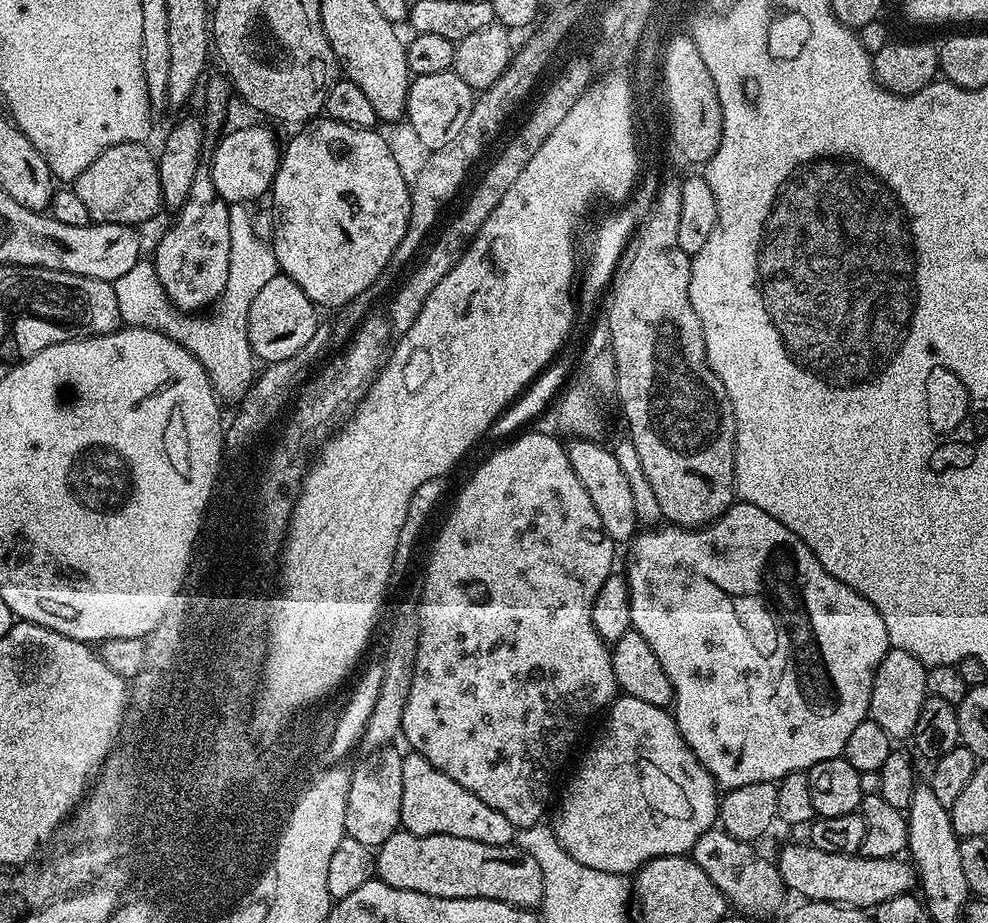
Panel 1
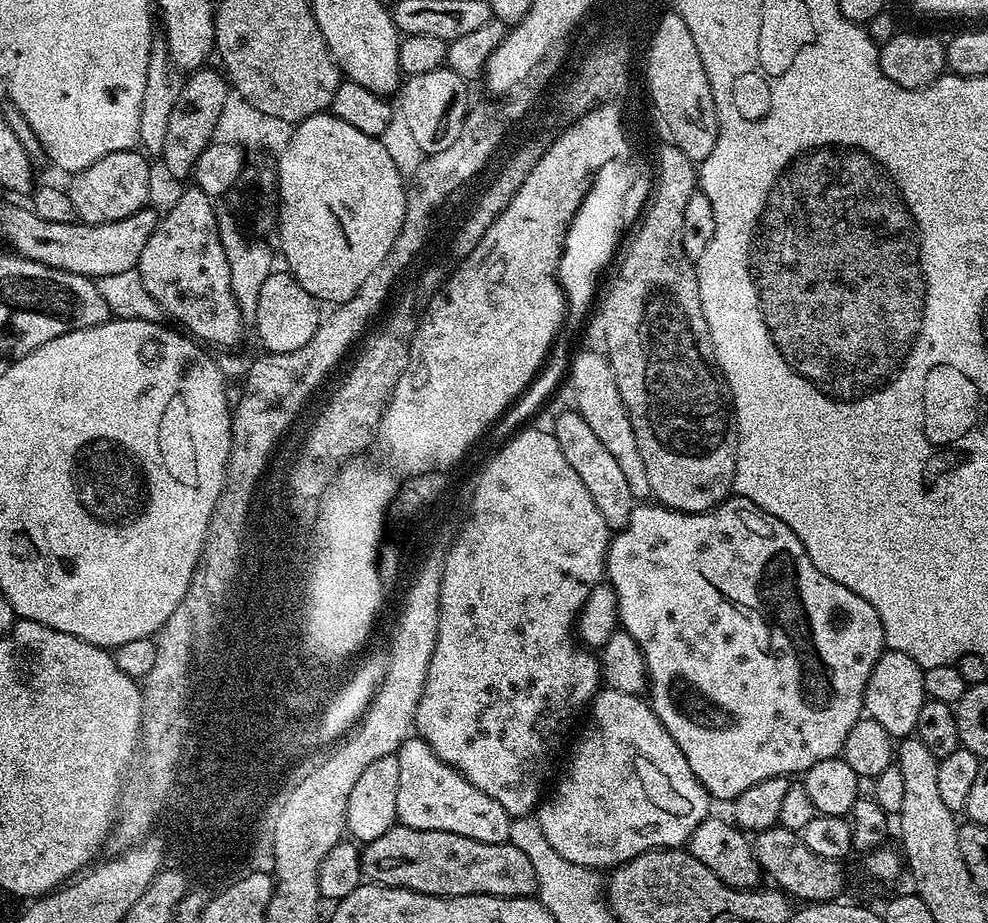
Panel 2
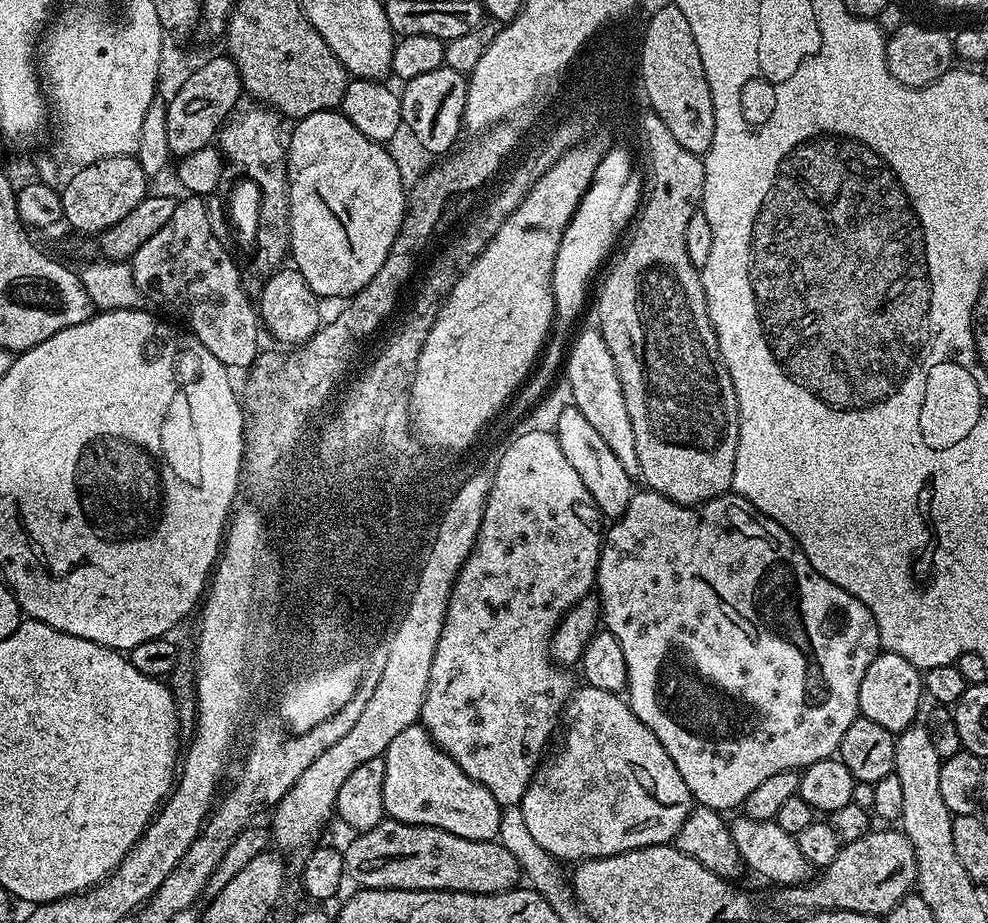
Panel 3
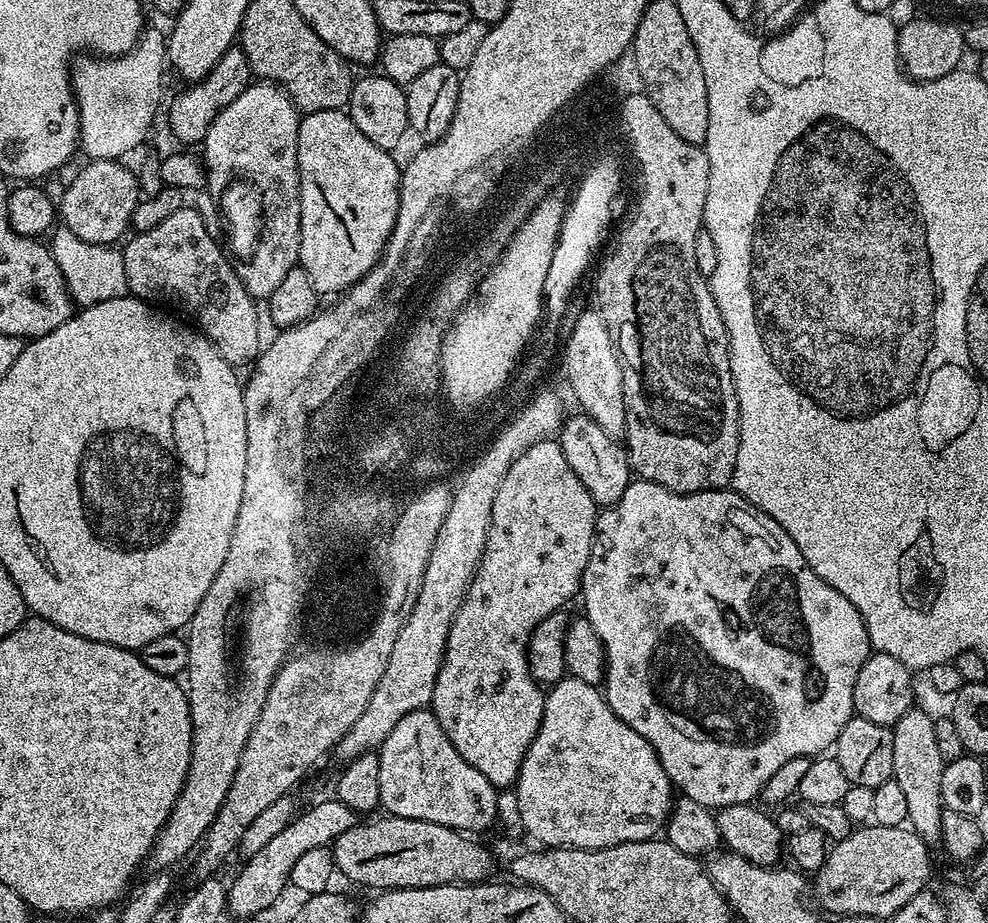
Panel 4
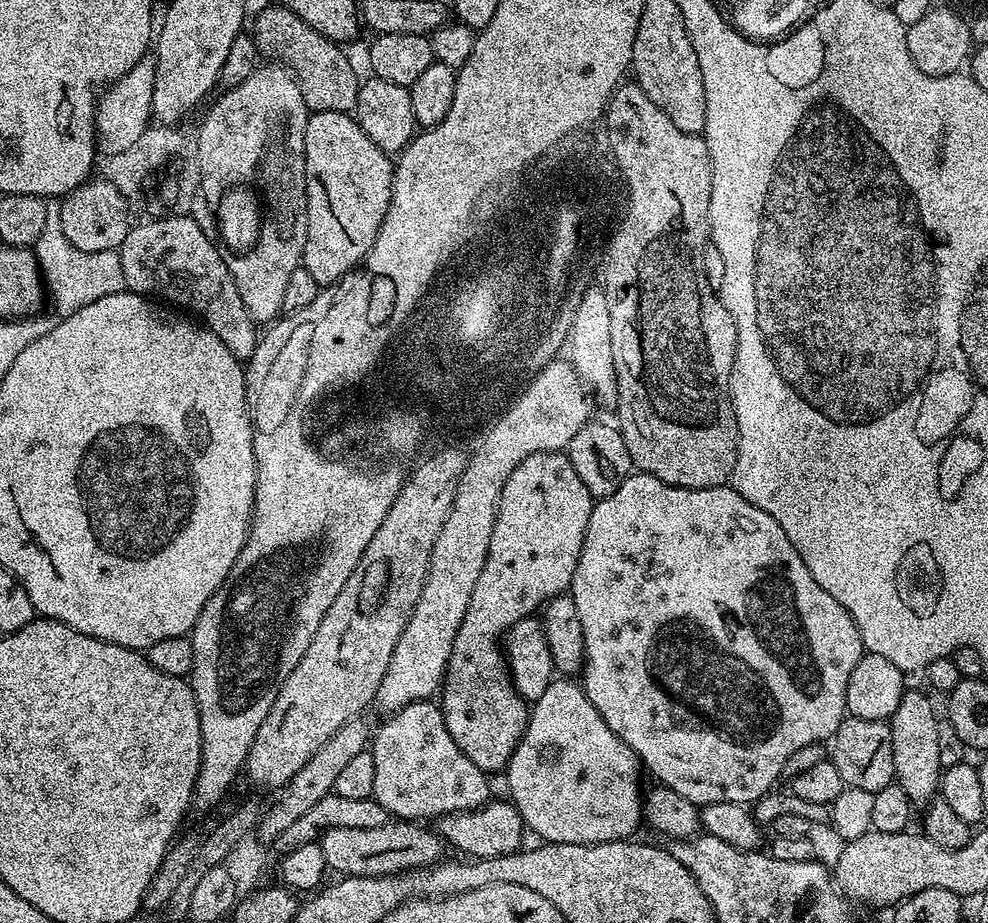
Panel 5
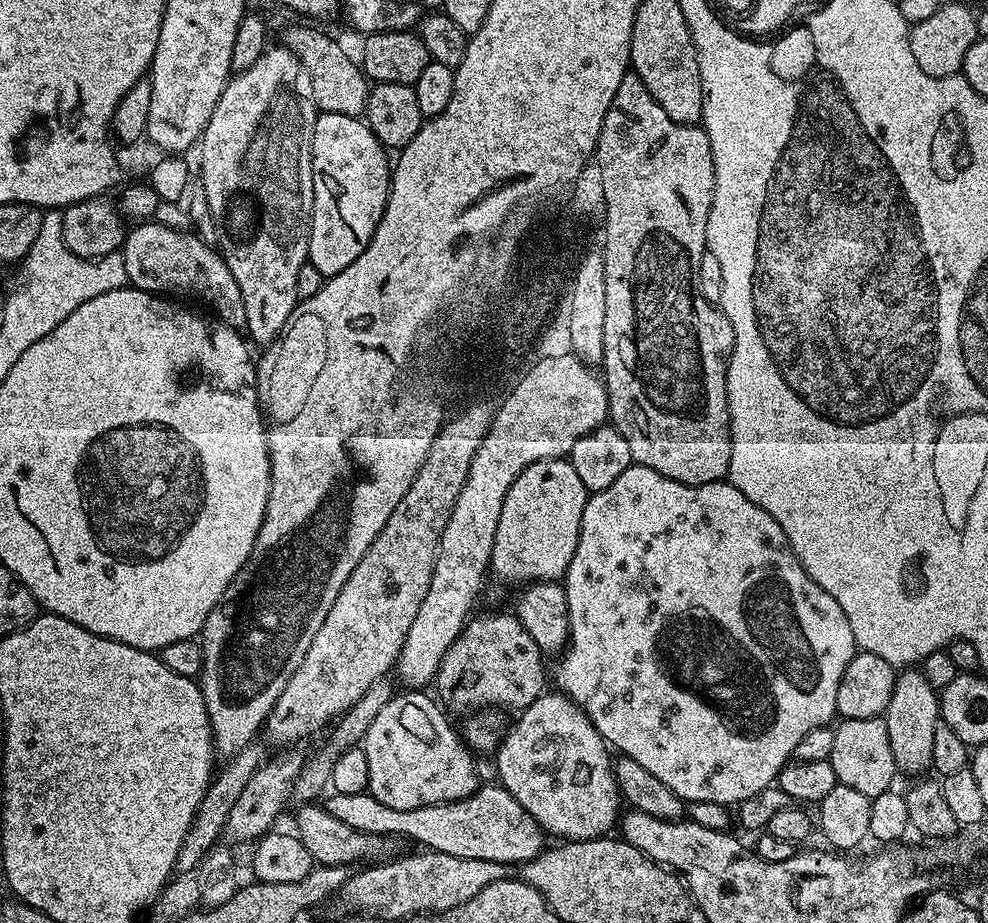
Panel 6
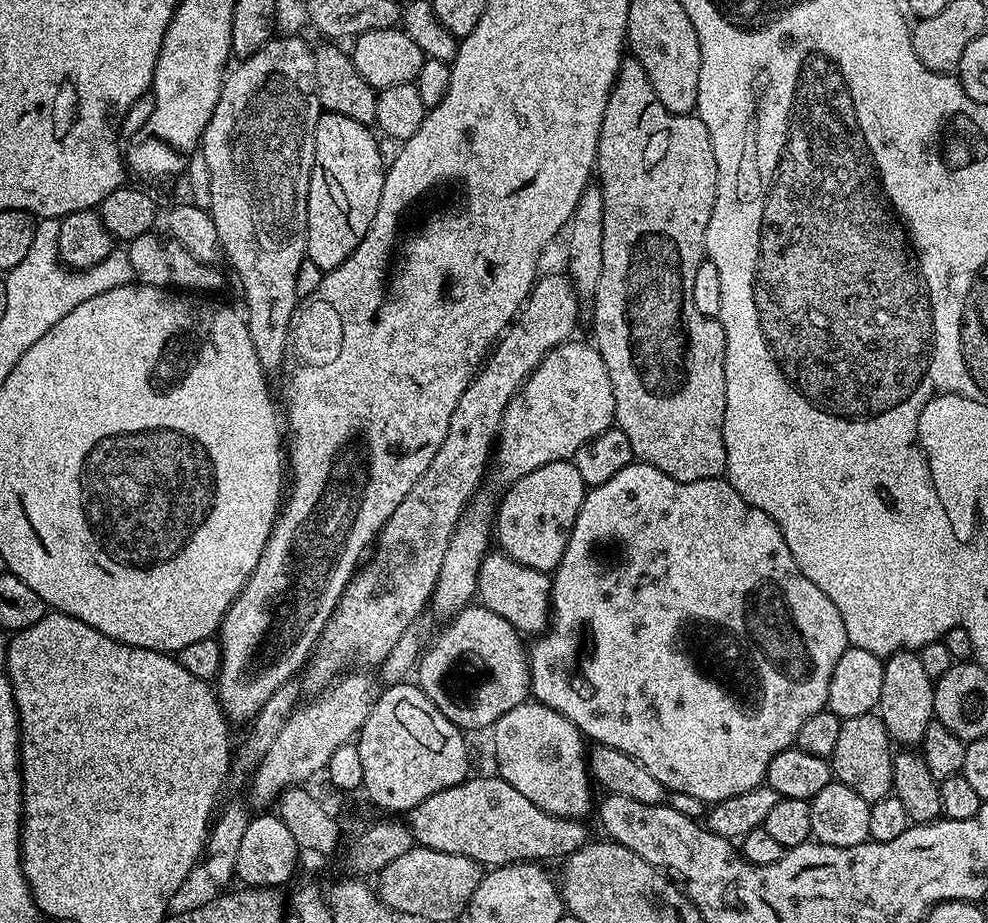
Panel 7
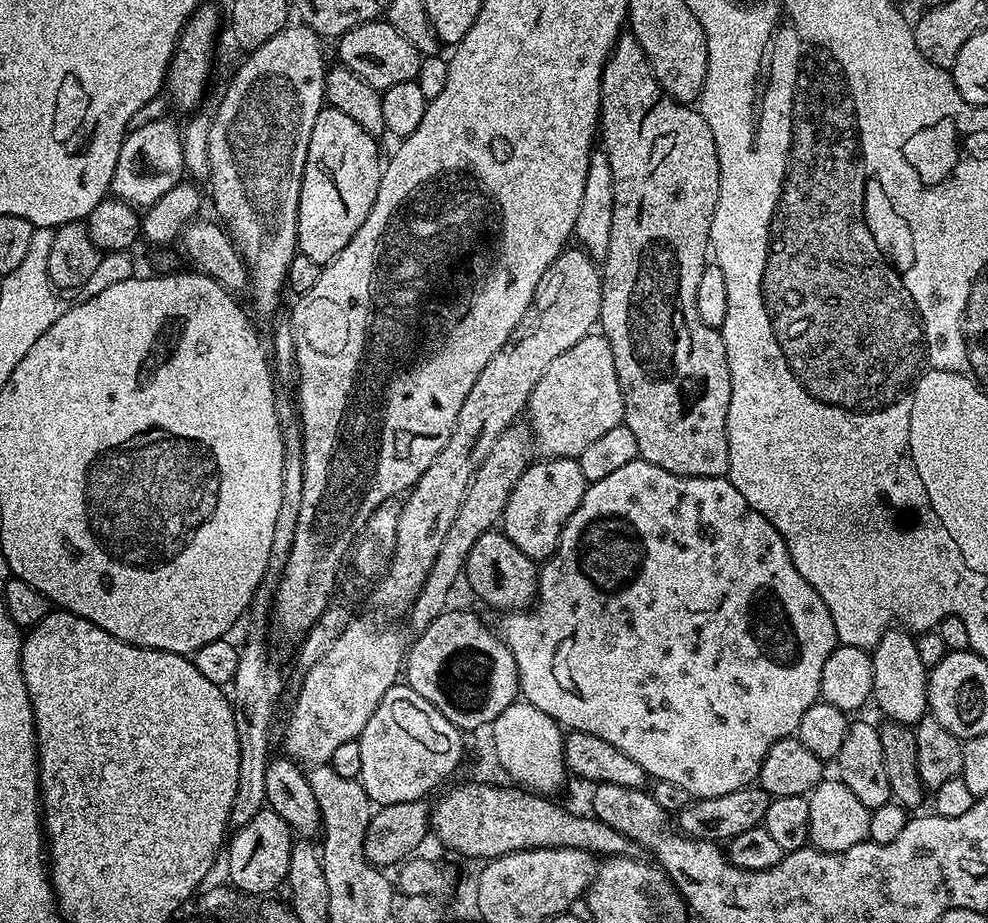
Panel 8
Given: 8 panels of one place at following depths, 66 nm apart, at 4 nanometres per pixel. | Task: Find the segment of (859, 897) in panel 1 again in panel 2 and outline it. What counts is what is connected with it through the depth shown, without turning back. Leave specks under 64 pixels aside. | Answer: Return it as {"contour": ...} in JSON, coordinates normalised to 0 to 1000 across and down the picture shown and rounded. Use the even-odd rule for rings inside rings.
{"contour":[[[784,896],[764,902],[761,920],[769,935],[770,946],[777,949],[784,961],[795,965],[810,977],[842,977],[854,962],[854,945],[851,933],[828,930],[811,912],[807,902],[799,897]]]}

